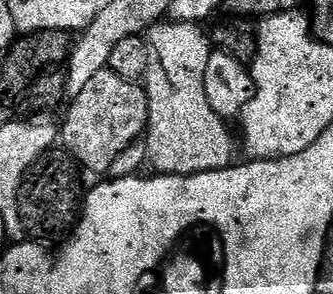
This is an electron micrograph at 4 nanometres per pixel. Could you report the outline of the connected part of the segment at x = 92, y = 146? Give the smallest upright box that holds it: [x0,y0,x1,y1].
[62,69,147,173]

